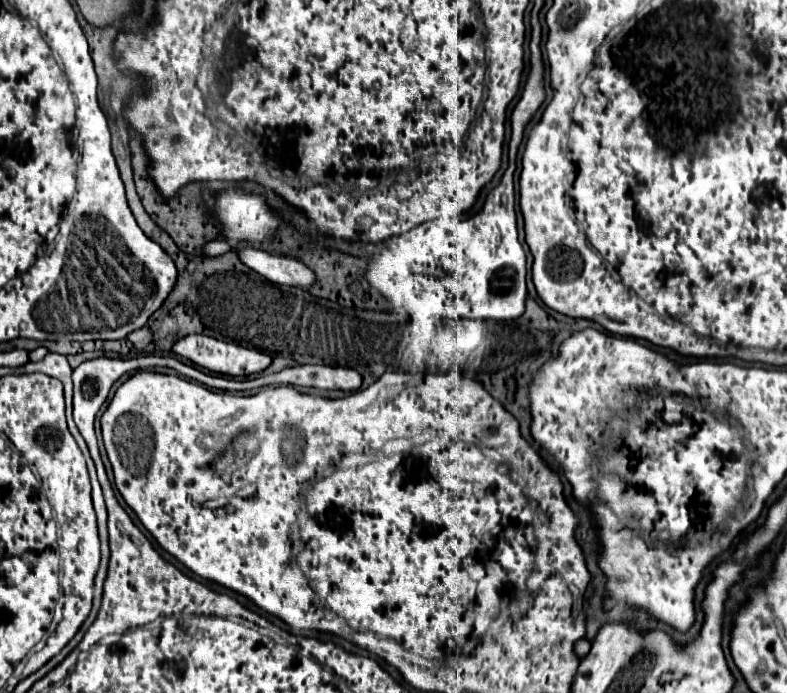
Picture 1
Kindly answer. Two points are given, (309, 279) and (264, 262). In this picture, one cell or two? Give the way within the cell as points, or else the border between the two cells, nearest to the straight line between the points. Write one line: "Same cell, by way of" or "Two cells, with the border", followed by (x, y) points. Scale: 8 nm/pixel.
Same cell, by way of (294, 282)

